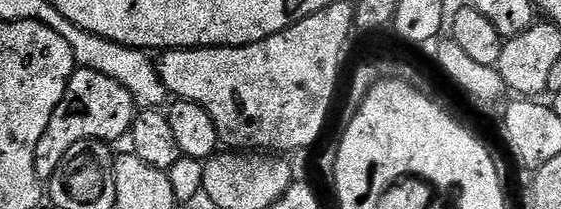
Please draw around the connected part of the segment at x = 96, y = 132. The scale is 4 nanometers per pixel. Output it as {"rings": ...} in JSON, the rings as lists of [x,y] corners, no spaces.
{"rings":[[[86,67],[74,71],[67,85],[67,93],[63,93],[63,101],[59,101],[55,113],[51,113],[47,133],[39,137],[39,145],[35,149],[35,173],[41,180],[48,181],[59,161],[63,161],[63,153],[67,153],[67,149],[79,141],[98,139],[101,143],[113,145],[116,139],[124,140],[129,134],[134,114],[133,98],[127,89],[123,89],[123,85]]]}

